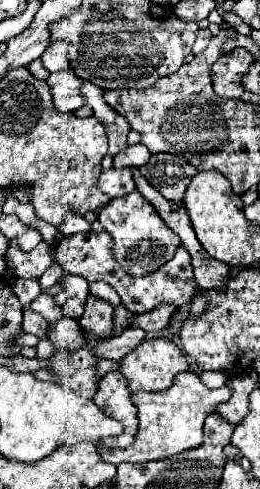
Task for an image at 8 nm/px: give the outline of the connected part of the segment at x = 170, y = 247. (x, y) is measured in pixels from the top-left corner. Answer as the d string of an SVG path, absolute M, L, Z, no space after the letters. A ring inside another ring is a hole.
M136 190L128 196L114 198L112 202L108 202L98 212L98 220L114 240L112 256L116 258L120 268L130 276L146 276L150 272L156 272L174 256L176 248L180 246L180 238L176 238L176 234L156 214L154 206L146 202L146 198Z

